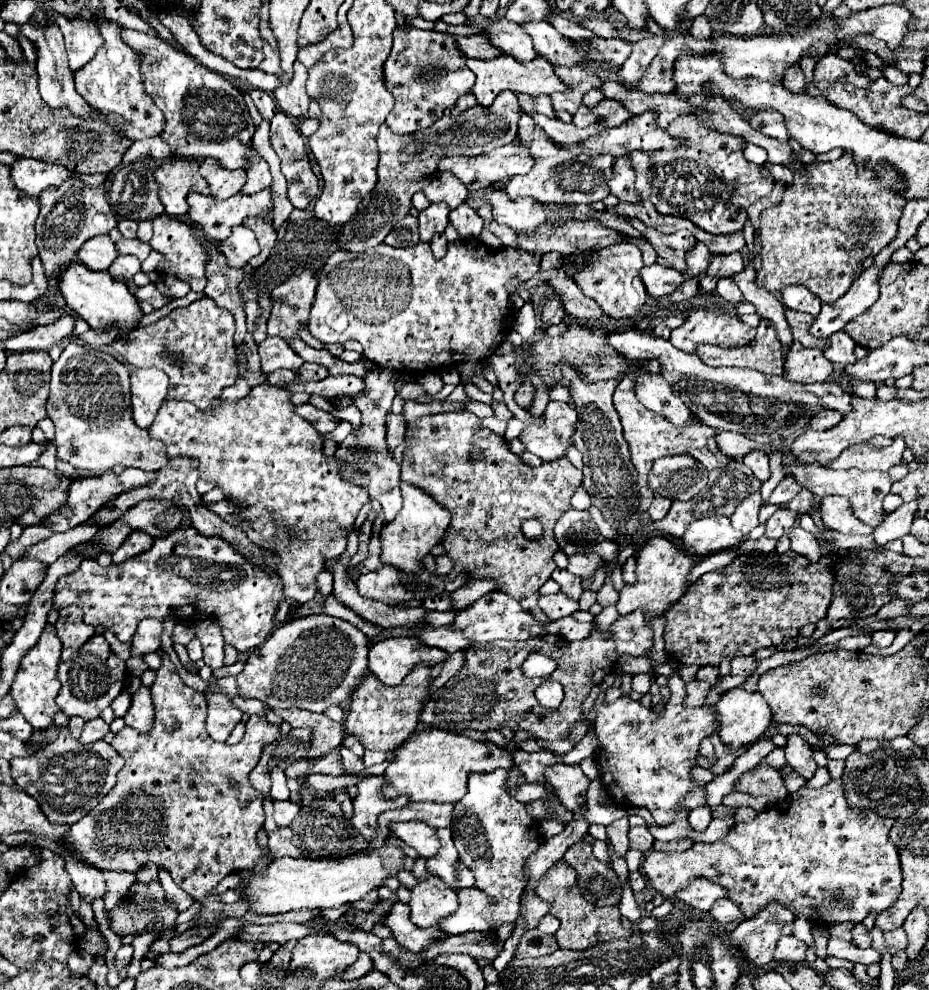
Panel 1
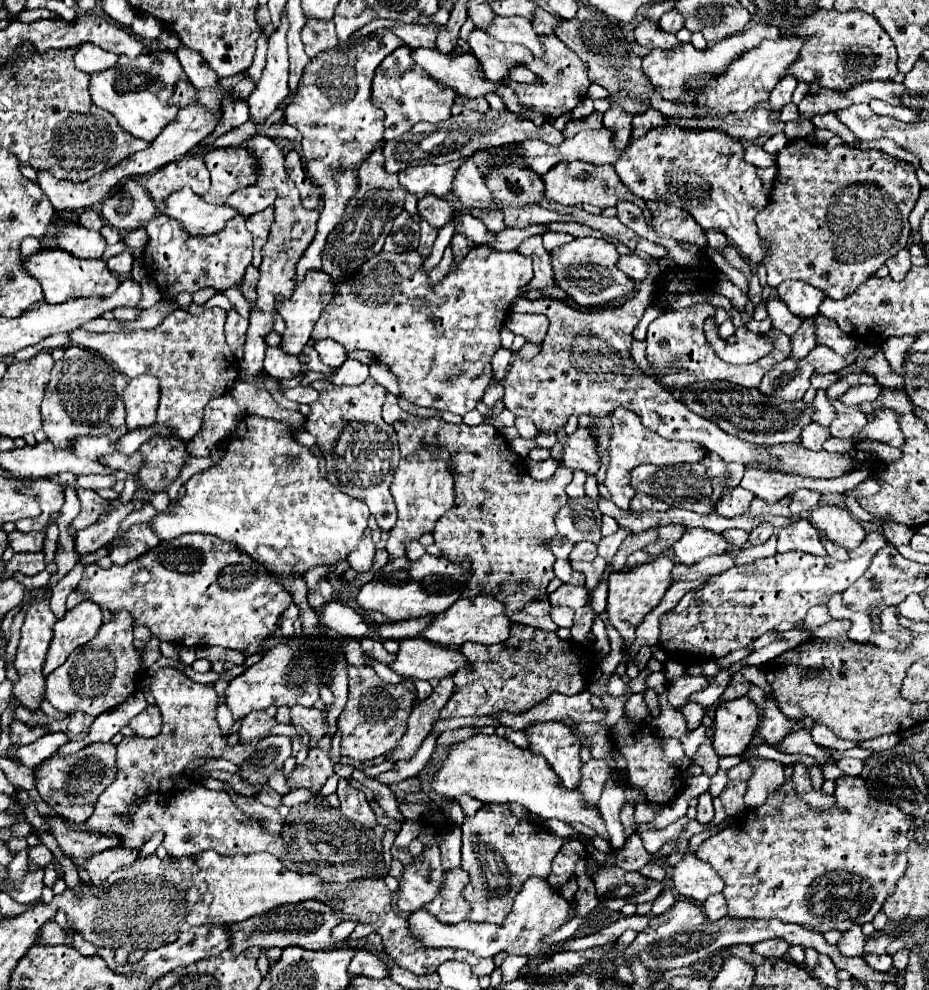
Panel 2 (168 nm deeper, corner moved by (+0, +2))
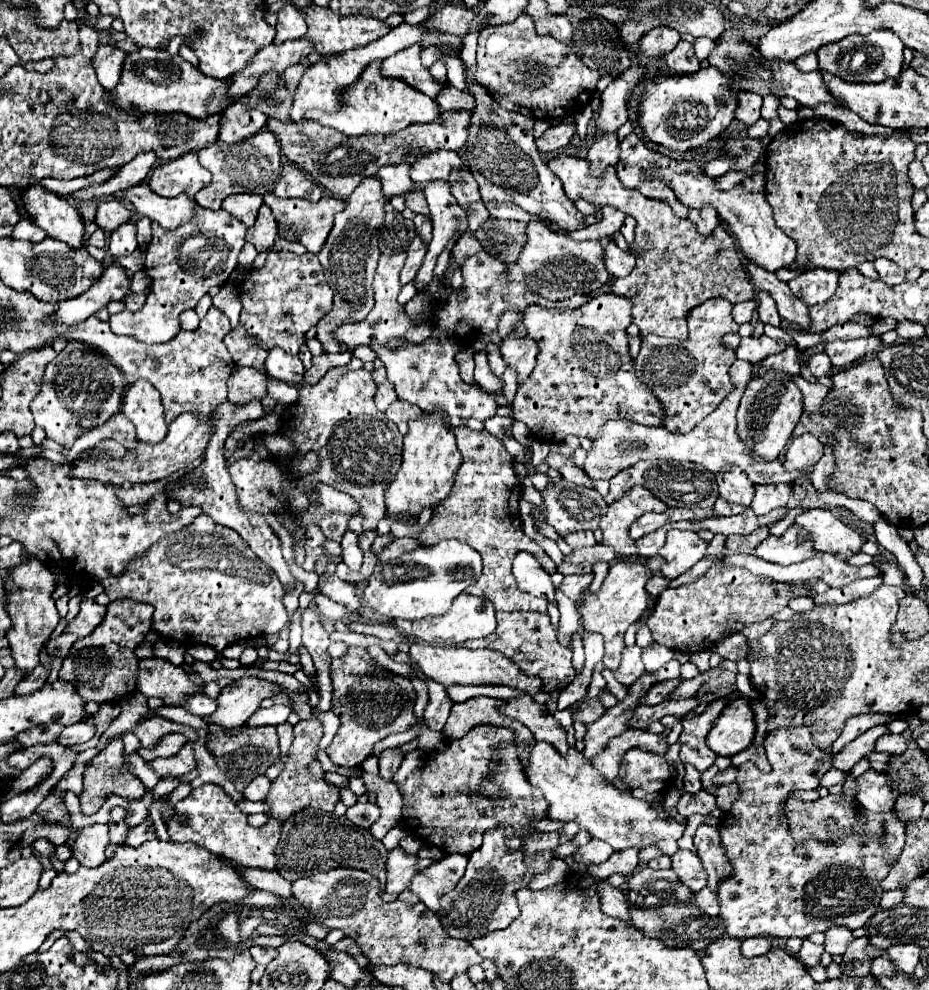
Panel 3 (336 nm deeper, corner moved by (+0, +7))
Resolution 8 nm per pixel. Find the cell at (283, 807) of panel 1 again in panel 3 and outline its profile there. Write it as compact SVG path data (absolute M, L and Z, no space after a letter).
M259 775L243 789L243 797L249 801L263 801L269 787L271 787L271 781L265 775Z

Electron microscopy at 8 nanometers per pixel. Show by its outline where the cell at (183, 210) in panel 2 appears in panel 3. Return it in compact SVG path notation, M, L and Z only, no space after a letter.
M141 183L133 189L113 193L115 199L123 199L133 205L133 213L139 217L147 217L159 223L165 229L175 229L181 221L189 221L195 215L195 201L187 195L179 197L159 197L151 193L147 183Z

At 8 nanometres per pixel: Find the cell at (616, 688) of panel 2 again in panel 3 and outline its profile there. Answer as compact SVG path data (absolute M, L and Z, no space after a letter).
M617 561L611 565L609 575L605 577L601 589L597 593L585 591L583 599L579 603L579 613L581 613L581 627L583 631L595 631L603 637L605 641L605 655L603 655L603 663L607 669L615 671L621 663L621 651L625 647L623 643L623 635L625 629L635 623L639 619L639 615L645 611L647 607L647 591L645 591L645 583L651 575L643 569L641 563L629 563L629 561Z

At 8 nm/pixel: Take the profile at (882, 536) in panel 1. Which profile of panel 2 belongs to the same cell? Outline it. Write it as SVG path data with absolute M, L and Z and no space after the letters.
M871 530L861 546L849 550L847 562L791 550L771 558L759 558L753 564L733 566L727 572L713 576L701 588L687 592L673 610L661 616L659 648L667 658L675 658L675 662L683 662L683 666L703 664L727 656L733 650L747 648L779 622L803 622L811 606L827 604L833 594L847 590L867 572L875 552L883 546L887 546L883 532Z

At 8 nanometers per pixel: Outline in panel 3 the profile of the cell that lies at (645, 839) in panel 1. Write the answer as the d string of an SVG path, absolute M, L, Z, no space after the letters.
M701 789L699 793L683 793L681 795L681 815L687 819L693 813L709 815L715 809L715 797L713 793Z

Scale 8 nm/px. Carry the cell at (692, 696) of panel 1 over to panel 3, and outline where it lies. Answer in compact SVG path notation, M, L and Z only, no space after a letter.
M669 679L669 681L661 681L661 683L655 683L645 697L639 699L641 705L659 705L663 699L667 699L671 695L671 691L679 685L679 679Z

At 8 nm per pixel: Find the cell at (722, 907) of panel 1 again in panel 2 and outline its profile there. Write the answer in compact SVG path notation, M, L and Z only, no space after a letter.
M713 894L711 898L707 898L707 902L703 904L703 910L707 914L707 918L711 920L721 920L727 916L727 902L723 898L723 894Z

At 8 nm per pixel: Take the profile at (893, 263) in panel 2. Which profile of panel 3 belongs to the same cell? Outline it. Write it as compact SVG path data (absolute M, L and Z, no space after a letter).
M877 259L873 263L877 275L881 281L885 281L887 285L899 285L905 281L905 271L899 269L893 261L887 261L887 259Z

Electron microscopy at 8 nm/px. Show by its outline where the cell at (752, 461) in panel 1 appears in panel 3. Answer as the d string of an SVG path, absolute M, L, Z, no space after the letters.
M791 483L755 485L755 497L753 497L751 509L757 515L765 515L777 507L787 507L789 495L791 495Z

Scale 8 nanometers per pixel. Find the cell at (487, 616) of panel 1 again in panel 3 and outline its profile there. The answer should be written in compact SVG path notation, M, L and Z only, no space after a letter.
M461 593L455 597L451 609L445 615L439 617L423 617L419 621L403 621L395 619L393 625L411 639L417 639L427 645L463 645L467 639L481 639L495 631L495 609L489 601L483 601L481 597Z

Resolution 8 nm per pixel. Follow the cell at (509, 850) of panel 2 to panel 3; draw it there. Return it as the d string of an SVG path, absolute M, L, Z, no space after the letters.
M491 829L491 833L485 833L483 847L469 855L463 879L453 891L441 897L441 907L435 915L439 917L447 937L473 941L491 931L505 929L515 917L519 917L515 891L527 887L533 871L523 863L523 849L519 849L519 853L511 853L505 847L505 837L507 829Z

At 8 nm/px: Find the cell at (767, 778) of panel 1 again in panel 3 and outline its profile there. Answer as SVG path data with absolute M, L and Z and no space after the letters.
M729 783L729 785L717 787L717 793L715 793L715 797L717 797L717 807L719 807L723 813L727 813L727 811L731 809L733 801L737 799L737 795L739 795L737 783Z

